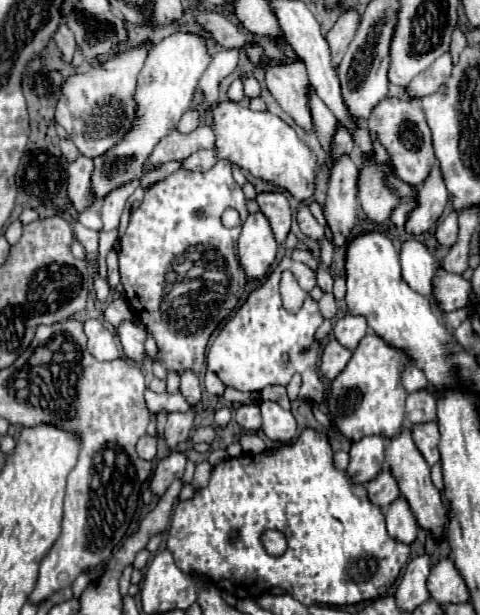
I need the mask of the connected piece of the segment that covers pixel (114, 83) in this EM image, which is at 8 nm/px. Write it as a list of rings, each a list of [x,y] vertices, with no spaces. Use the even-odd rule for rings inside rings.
[[[131,48],[105,60],[101,66],[91,68],[87,74],[73,74],[61,90],[61,98],[55,110],[55,120],[65,128],[73,144],[83,156],[97,158],[113,148],[123,134],[131,128],[135,116],[133,90],[139,70],[149,54],[149,48]]]

